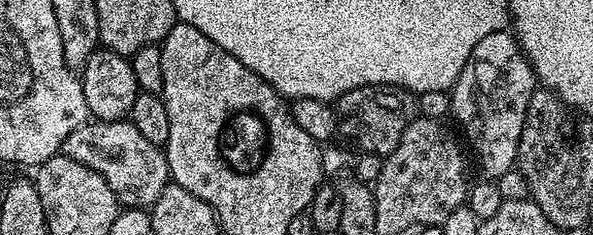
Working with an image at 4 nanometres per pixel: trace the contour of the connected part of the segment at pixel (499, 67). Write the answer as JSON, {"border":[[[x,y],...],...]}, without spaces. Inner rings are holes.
{"border":[[[508,30],[496,31],[491,33],[491,37],[483,37],[453,82],[451,115],[457,118],[458,125],[465,130],[464,142],[473,146],[477,163],[481,166],[480,174],[484,178],[496,181],[508,171],[514,170],[525,110],[538,83],[516,34]]]}

